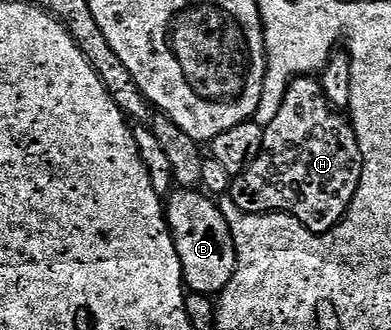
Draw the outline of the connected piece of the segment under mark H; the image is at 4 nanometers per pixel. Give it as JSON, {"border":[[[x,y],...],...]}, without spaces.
{"border":[[[299,76],[290,83],[276,120],[264,128],[264,144],[260,156],[230,184],[229,201],[235,202],[246,214],[281,212],[291,214],[314,234],[326,234],[342,221],[362,179],[362,153],[351,119],[331,106],[314,76]]]}

